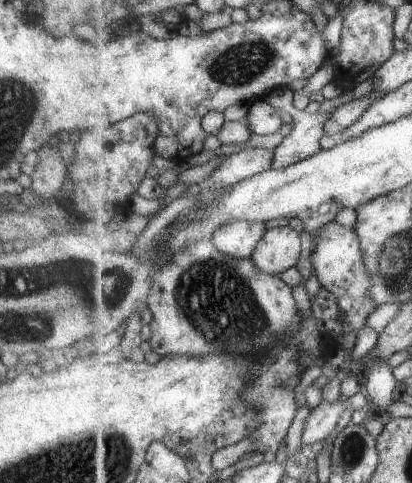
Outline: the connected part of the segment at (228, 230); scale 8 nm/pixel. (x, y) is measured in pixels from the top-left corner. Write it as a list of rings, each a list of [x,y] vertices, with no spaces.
[[[229,221],[215,231],[213,245],[229,257],[251,259],[266,230],[267,225],[261,222]]]

